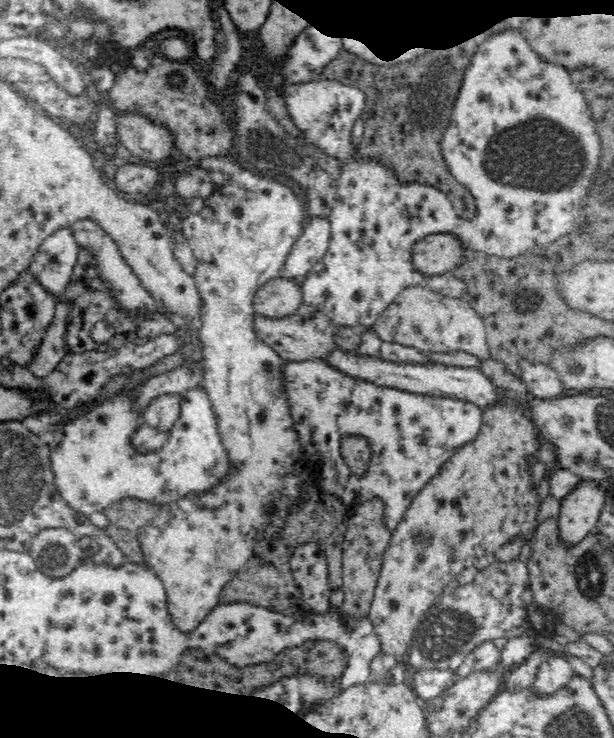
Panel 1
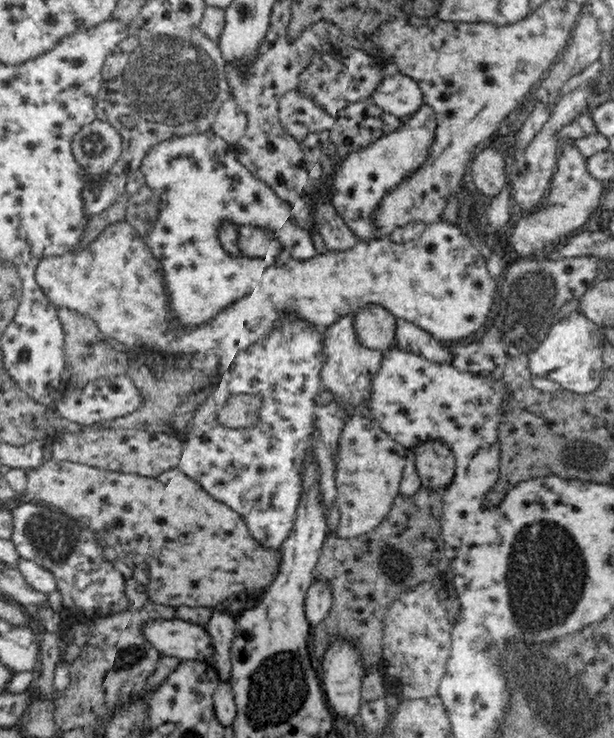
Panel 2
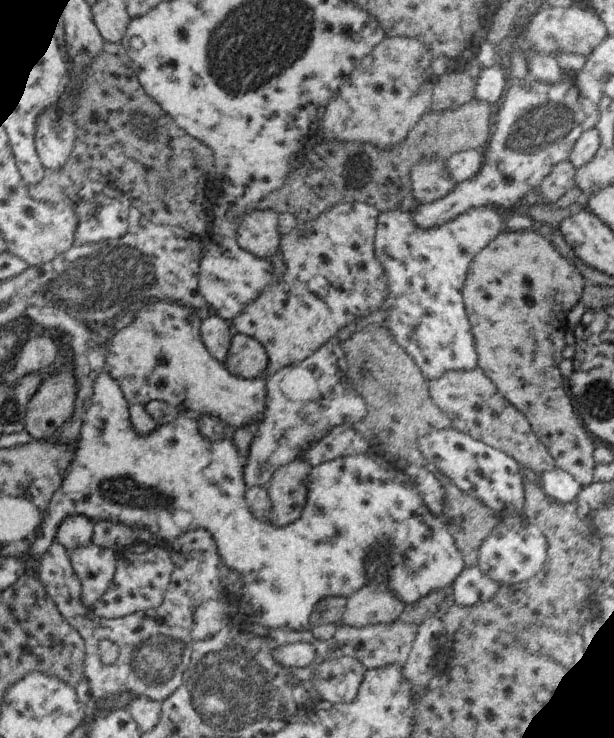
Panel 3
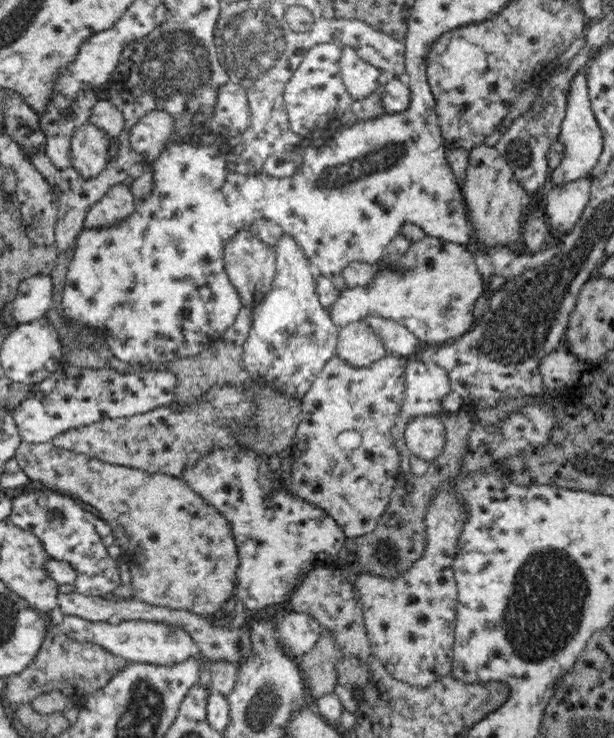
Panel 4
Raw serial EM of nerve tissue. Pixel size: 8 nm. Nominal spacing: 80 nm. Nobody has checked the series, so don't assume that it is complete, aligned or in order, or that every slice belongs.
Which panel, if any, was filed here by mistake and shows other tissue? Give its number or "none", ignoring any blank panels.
none

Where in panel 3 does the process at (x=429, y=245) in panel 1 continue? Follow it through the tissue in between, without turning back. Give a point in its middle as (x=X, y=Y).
(x=257, y=233)

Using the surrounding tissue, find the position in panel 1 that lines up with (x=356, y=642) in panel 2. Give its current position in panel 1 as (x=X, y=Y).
(x=593, y=348)

